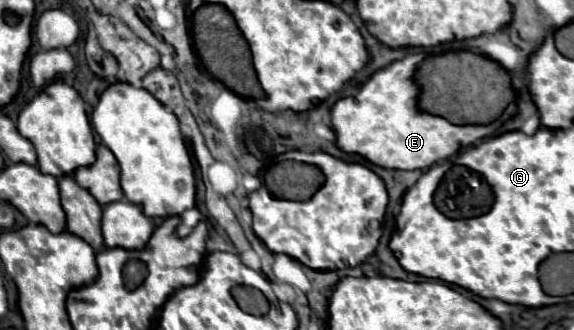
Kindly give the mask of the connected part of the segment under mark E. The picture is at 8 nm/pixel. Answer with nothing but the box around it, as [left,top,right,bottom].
[331,53,517,171]

